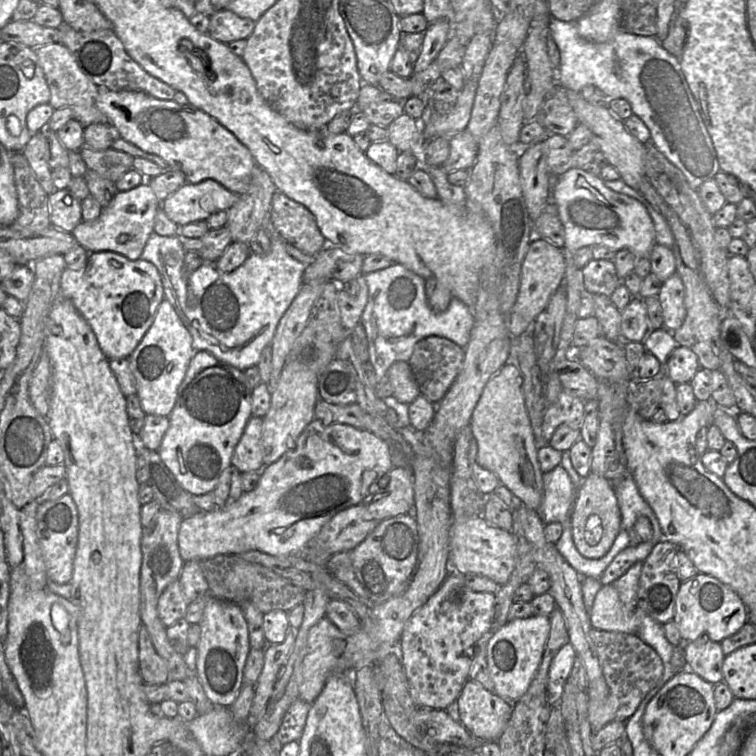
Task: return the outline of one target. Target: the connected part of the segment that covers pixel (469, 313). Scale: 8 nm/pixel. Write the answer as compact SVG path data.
M393 264L385 269L364 274L364 280L368 286L368 300L360 323L364 326L367 335L369 359L375 370L376 386L382 380L387 380L387 370L394 362L407 362L415 344L426 336L436 335L448 338L461 348L467 345L474 325L474 314L473 310L458 298L452 297L445 311L434 312L426 299L426 280L401 264Z

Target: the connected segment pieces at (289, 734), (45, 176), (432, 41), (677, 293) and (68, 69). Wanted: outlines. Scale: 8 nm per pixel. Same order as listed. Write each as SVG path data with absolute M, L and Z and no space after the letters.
M297 699L288 708L279 730L269 740L271 745L277 750L277 755L284 744L300 740L310 708L311 703L301 699Z
M40 132L32 134L32 137L22 150L38 183L43 190L50 195L56 189L52 182L51 168L46 160L45 139Z
M442 19L428 26L424 32L423 44L417 61L413 64L414 72L425 70L437 57L451 34L451 21Z
M677 272L662 283L658 299L661 304L663 327L674 332L683 324L686 317L684 305L685 287Z
M51 43L33 48L50 90L49 105L56 109L69 108L73 119L83 128L95 124L108 124L107 117L97 108L98 86L95 85L80 69L75 57L62 44Z

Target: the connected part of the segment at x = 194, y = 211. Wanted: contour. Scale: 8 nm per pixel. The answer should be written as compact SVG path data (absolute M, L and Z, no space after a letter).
M204 180L197 184L185 183L162 201L167 217L178 226L206 220L212 213L228 210L238 195L215 180Z

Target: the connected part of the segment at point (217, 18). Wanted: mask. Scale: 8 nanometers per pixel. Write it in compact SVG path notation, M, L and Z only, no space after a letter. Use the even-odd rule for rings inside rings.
M221 10L210 17L208 35L221 43L229 44L247 39L254 30L255 22L242 18L230 10Z

